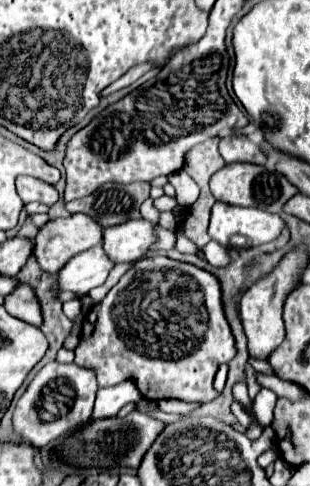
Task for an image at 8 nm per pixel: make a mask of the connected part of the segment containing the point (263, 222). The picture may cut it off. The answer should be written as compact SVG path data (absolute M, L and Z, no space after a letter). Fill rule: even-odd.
M215 202L211 210L209 234L223 246L227 246L229 238L235 234L245 236L247 246L259 246L275 240L283 228L285 224L279 214L269 214L259 208Z

